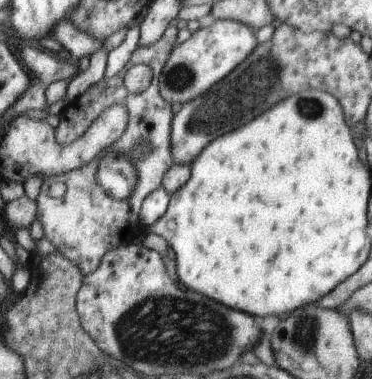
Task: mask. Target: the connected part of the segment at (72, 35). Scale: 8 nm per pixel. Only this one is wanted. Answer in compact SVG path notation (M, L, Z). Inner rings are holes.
M69 19L56 23L50 29L50 37L67 49L75 59L91 55L102 46L101 40L78 30Z

